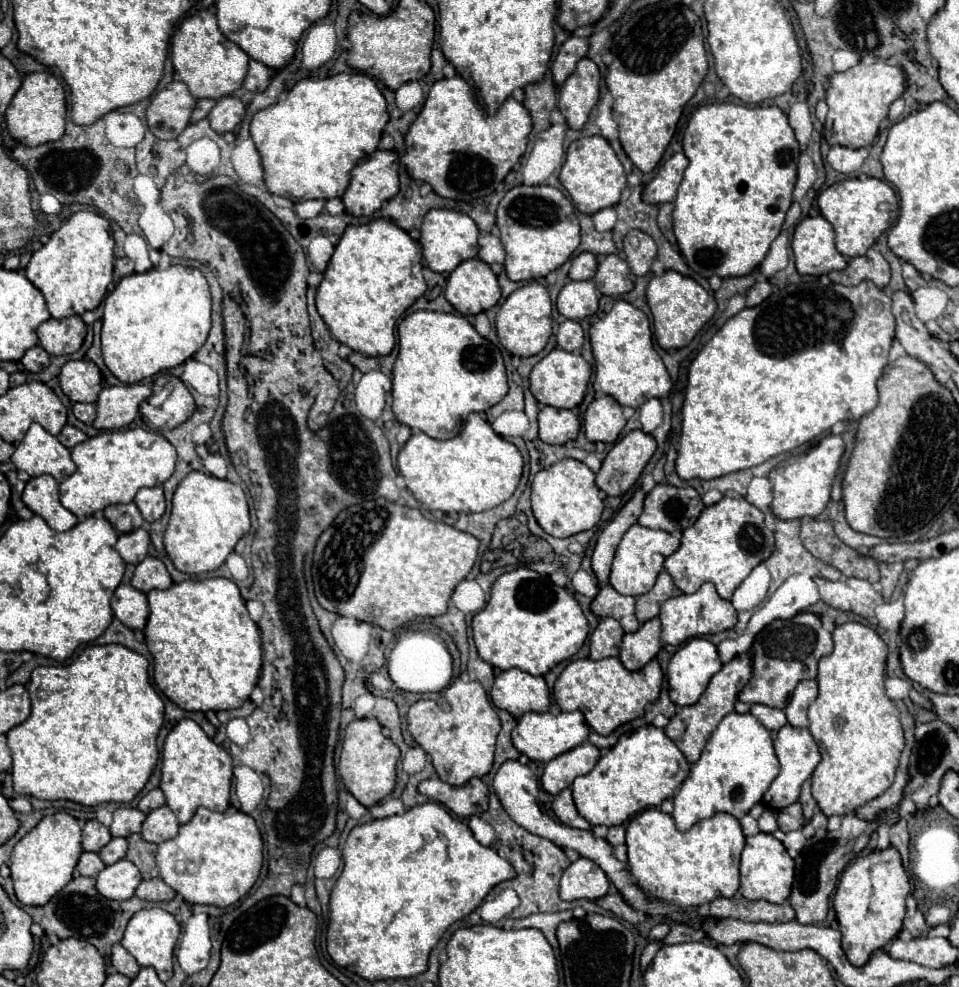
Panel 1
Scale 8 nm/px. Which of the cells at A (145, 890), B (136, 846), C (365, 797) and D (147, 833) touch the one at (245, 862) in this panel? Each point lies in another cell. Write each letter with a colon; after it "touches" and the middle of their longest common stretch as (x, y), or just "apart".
A: touches (169, 885)
B: touches (155, 861)
C: apart
D: touches (172, 837)

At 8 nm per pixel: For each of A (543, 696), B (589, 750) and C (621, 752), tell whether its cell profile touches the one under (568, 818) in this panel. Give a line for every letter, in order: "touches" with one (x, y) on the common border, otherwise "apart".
A: apart
B: touches (561, 791)
C: touches (577, 809)

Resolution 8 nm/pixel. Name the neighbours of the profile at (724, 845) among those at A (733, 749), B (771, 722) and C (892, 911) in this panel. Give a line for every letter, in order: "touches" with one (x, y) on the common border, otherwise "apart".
A: touches (701, 820)
B: apart
C: apart

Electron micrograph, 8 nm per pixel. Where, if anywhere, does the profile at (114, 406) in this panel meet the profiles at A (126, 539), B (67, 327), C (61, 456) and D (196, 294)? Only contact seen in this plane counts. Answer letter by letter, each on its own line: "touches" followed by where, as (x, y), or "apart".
A: apart
B: apart
C: apart
D: touches (135, 383)

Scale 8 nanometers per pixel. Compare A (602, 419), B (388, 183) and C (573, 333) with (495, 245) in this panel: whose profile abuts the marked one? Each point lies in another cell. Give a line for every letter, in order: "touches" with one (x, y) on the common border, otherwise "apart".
A: apart
B: apart
C: apart

